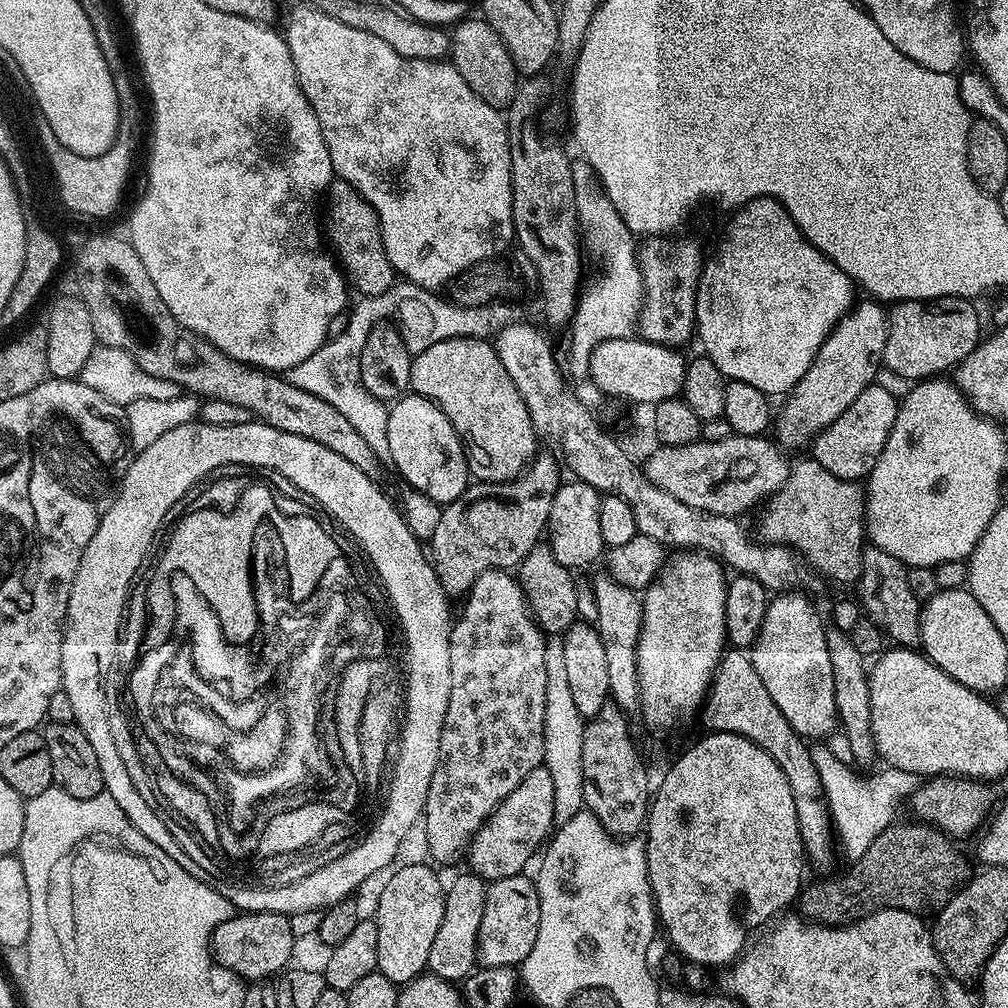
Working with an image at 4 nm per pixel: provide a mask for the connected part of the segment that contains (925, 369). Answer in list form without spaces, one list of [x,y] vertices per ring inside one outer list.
[[[899,301],[888,318],[883,367],[904,380],[912,380],[908,382],[936,378],[947,368],[948,371],[955,369],[982,339],[980,316],[972,306],[968,302]]]

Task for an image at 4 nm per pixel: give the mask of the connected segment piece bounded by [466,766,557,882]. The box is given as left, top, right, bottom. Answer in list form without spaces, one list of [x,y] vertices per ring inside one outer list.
[[[541,766],[530,770],[522,782],[510,793],[505,800],[488,816],[488,821],[477,830],[472,846],[466,853],[466,860],[472,863],[471,871],[484,877],[485,881],[501,880],[511,876],[519,876],[525,871],[524,867],[532,860],[532,855],[539,853],[545,847],[546,841],[553,835],[555,818],[555,788],[550,770]]]

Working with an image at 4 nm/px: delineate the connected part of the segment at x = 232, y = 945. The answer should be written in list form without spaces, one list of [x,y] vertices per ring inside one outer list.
[[[240,912],[232,915],[229,920],[222,922],[214,929],[211,950],[215,963],[221,969],[231,972],[232,975],[240,977],[245,982],[267,981],[289,967],[291,950],[294,948],[296,938],[290,930],[287,916],[277,912]]]

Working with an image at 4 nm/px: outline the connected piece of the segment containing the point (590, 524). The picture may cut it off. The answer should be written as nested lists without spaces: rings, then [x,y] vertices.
[[[575,478],[561,483],[554,494],[554,502],[550,506],[550,518],[546,529],[546,544],[552,549],[558,563],[569,570],[584,568],[596,559],[603,557],[606,545],[602,536],[600,514],[601,493],[594,486],[583,484]]]

